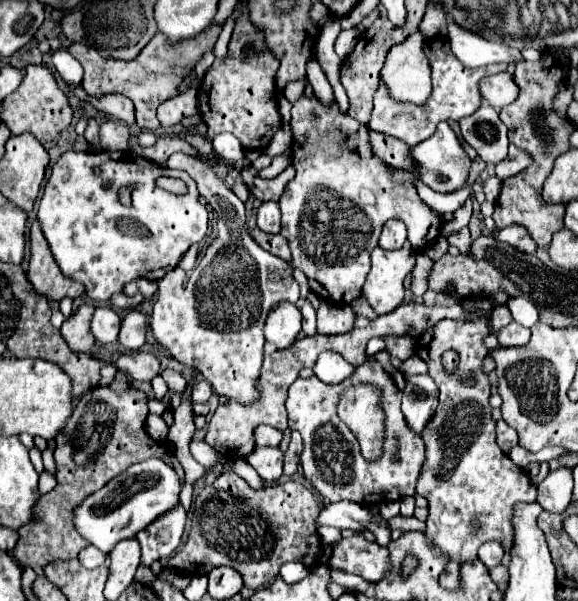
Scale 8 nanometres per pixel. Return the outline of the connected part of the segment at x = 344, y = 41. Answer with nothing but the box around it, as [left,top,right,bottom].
[336,29,358,59]

